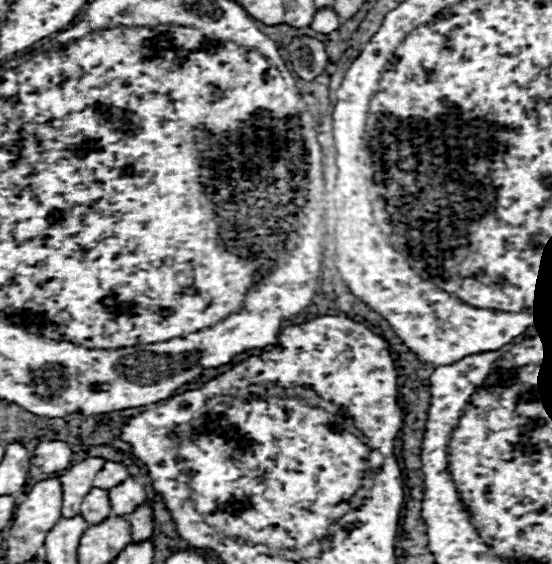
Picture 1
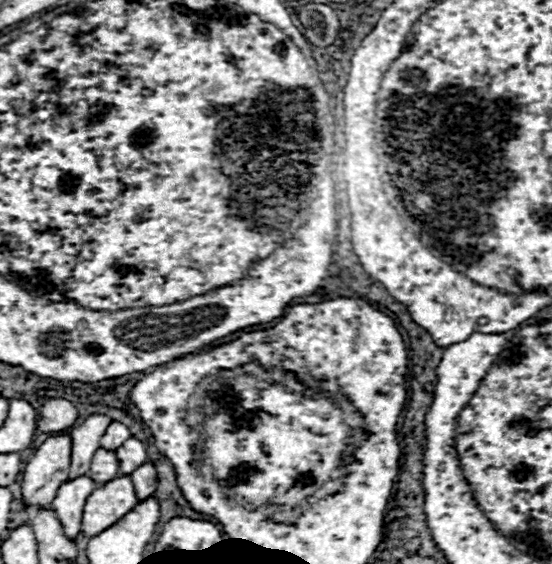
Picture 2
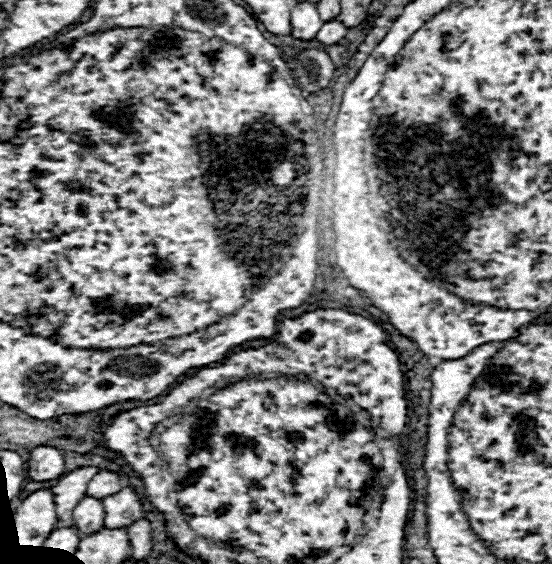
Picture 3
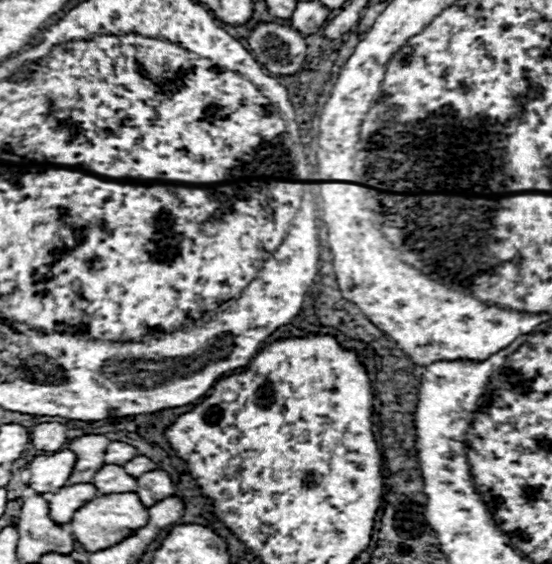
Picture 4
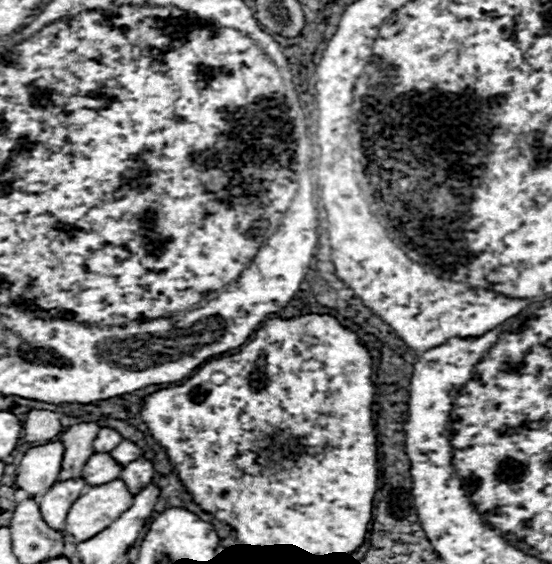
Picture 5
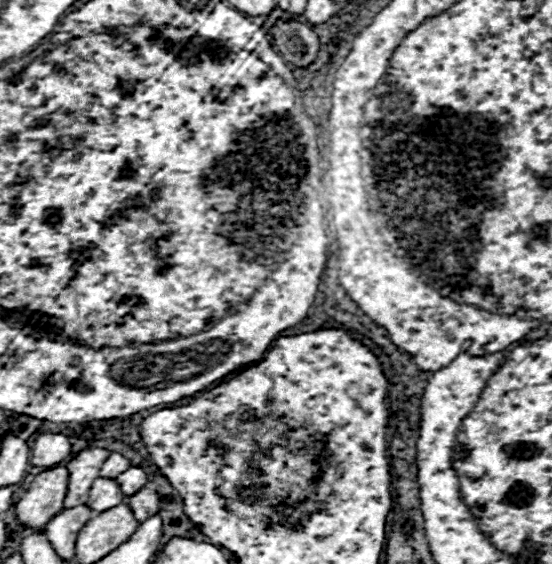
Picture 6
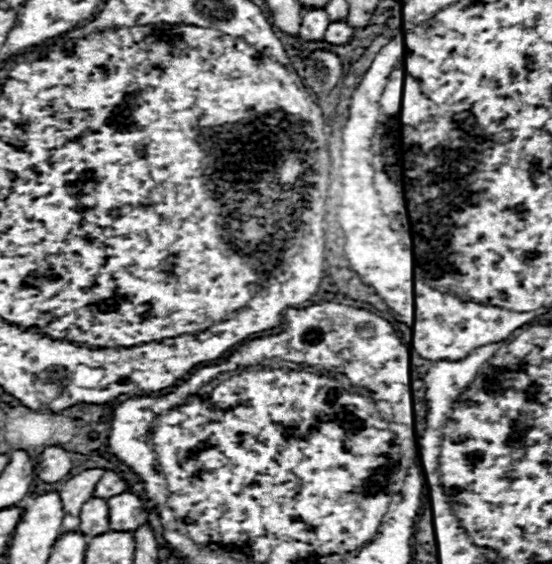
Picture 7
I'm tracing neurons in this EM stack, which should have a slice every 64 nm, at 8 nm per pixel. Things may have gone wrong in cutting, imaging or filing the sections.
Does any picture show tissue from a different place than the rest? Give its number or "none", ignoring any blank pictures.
none

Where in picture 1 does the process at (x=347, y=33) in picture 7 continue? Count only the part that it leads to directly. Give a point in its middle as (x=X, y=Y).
(x=328, y=21)

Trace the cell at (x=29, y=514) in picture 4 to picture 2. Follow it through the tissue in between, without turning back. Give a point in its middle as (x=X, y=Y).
(x=56, y=552)

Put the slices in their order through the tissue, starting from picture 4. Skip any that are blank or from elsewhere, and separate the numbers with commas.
4, 5, 6, 2, 1, 3, 7

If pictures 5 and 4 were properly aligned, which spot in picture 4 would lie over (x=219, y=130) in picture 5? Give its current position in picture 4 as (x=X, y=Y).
(x=225, y=165)

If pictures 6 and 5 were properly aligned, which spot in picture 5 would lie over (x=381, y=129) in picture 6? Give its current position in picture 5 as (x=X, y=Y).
(x=371, y=106)

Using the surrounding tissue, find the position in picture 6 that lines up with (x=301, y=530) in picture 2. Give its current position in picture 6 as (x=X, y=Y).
(x=307, y=557)

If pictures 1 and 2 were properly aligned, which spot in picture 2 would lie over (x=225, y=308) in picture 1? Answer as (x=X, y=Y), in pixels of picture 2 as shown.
(x=229, y=275)

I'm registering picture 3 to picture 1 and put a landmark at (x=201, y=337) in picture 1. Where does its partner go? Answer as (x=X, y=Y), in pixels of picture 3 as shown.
(x=196, y=339)

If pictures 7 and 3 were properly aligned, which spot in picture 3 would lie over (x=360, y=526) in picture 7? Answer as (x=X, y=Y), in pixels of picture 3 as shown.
(x=356, y=531)

